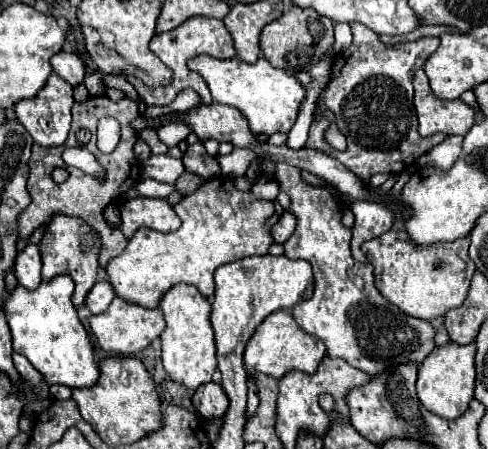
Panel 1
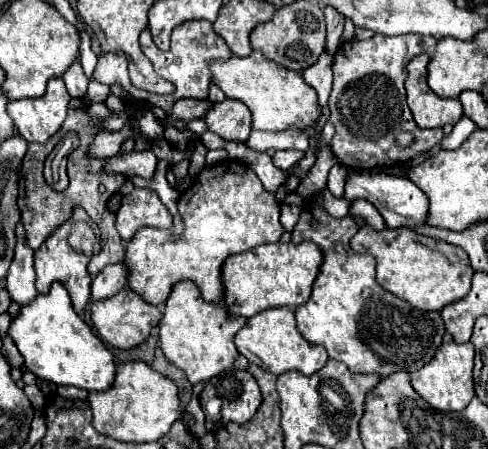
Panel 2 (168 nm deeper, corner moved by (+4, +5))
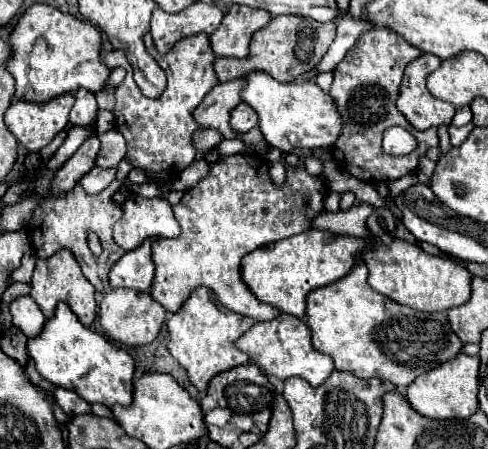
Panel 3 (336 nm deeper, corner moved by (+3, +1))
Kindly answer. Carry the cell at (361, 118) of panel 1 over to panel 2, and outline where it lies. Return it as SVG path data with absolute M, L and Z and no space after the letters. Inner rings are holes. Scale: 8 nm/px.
M373 35L367 41L345 41L333 57L333 91L329 97L329 121L335 127L335 137L331 141L331 151L341 165L353 171L395 167L411 161L413 157L427 153L433 145L441 143L445 137L442 128L423 131L413 121L411 109L405 101L405 65L423 53L421 35ZM401 131L415 135L415 143L407 149L395 145L395 137Z

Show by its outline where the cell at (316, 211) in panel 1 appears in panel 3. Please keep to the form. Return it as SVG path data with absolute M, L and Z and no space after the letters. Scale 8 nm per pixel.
M356 261L348 275L342 279L314 289L306 297L306 323L312 333L312 345L334 359L336 369L350 371L356 377L370 379L370 377L382 377L388 379L396 387L408 387L418 375L426 373L426 369L434 369L436 365L442 365L458 355L462 341L454 335L450 329L450 323L446 319L446 313L422 313L412 307L404 307L382 293L374 291L368 285L368 269L366 263Z

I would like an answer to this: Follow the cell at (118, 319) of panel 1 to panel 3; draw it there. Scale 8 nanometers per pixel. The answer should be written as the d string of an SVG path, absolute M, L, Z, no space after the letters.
M112 289L104 295L100 301L100 325L104 333L126 347L138 347L152 343L166 319L166 311L162 305L158 305L148 293L138 293L134 289Z

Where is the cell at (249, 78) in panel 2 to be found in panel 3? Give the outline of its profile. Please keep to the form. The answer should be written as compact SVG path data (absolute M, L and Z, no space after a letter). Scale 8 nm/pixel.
M252 71L246 77L246 87L242 89L240 97L242 97L244 103L248 103L258 113L258 127L260 127L264 139L272 147L276 147L276 149L280 149L284 153L292 151L294 147L298 147L298 149L332 147L334 141L340 135L342 121L340 121L340 115L336 111L336 105L334 105L332 97L328 93L324 93L316 83L310 83L310 81L306 81L306 83L296 83L296 81L294 83L278 83L264 71Z

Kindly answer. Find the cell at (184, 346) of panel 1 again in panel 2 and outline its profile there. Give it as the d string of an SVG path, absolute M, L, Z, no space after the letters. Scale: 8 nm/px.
M181 281L173 287L165 303L165 313L159 323L159 343L165 357L183 369L187 379L195 385L233 367L235 359L239 357L233 337L243 325L245 317L229 317L227 305L207 303L193 281Z

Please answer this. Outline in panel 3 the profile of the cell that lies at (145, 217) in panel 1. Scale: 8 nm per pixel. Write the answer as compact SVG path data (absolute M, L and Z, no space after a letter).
M134 195L124 203L124 215L122 219L114 225L114 241L124 249L124 251L132 251L136 247L140 247L148 237L178 237L180 235L180 225L172 213L172 207L166 199L162 197L140 197Z

